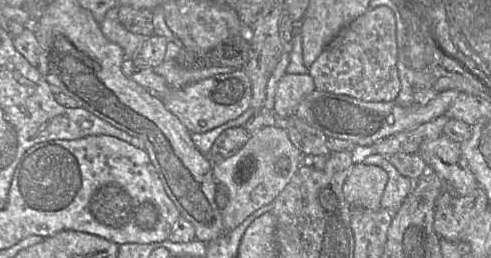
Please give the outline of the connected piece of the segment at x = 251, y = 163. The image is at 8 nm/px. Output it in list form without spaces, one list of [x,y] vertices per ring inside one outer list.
[[[273,125],[257,130],[236,154],[214,165],[213,175],[215,180],[217,183],[224,184],[229,191],[229,202],[221,210],[225,232],[232,231],[253,212],[273,202],[301,166],[303,156],[290,141],[287,131]]]

